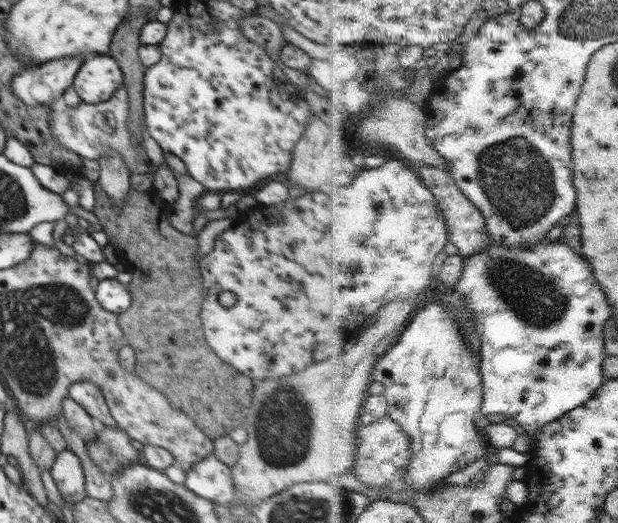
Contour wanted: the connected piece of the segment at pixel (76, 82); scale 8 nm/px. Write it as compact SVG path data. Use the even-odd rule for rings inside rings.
M94 54L93 56L86 58L82 63L82 66L79 66L79 70L76 73L72 85L83 103L97 104L109 100L112 97L112 94L114 94L114 91L119 86L124 85L123 80L123 72L121 71L119 64L110 56L110 54Z

